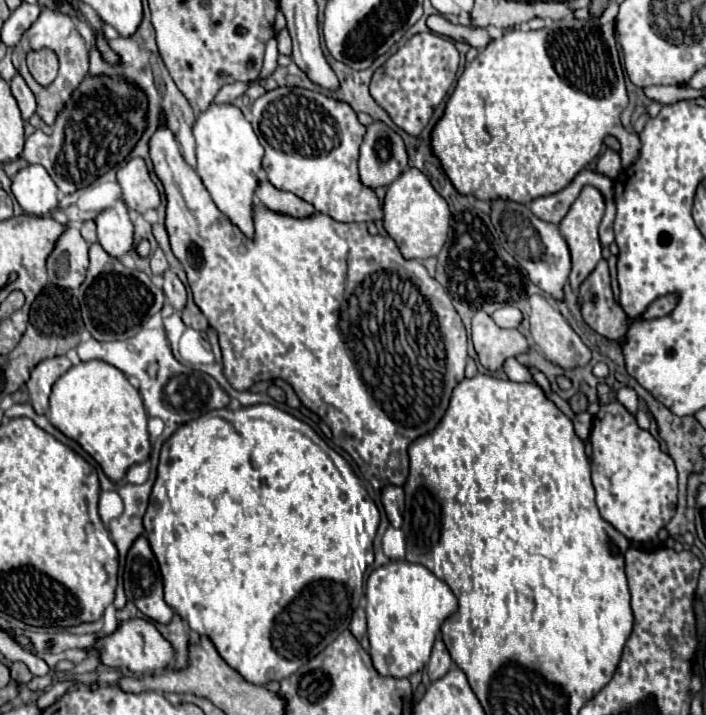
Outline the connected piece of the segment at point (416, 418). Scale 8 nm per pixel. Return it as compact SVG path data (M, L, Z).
M162 125L156 131L156 135L150 139L150 157L154 161L154 169L160 177L160 181L164 183L164 191L166 191L166 199L168 199L166 229L170 235L172 251L180 259L180 263L184 265L184 271L188 275L188 285L194 295L194 303L204 313L210 327L216 329L216 333L218 333L220 349L224 355L224 375L228 377L232 387L238 391L244 391L244 389L250 389L258 381L284 379L286 383L292 385L292 389L296 391L302 405L308 407L310 411L314 411L332 429L334 443L338 447L342 447L358 463L364 477L366 477L366 463L368 463L368 471L372 473L372 477L376 477L380 487L388 487L388 485L402 487L408 481L408 447L410 447L410 443L414 443L418 437L428 435L436 429L436 425L440 423L440 419L444 417L444 413L448 409L454 387L464 379L464 367L466 367L466 357L468 357L466 355L466 329L464 329L458 313L454 311L446 289L436 279L432 279L428 275L428 271L424 269L424 265L420 261L416 261L416 259L406 261L390 237L368 235L364 223L346 225L346 223L338 223L322 213L314 213L312 217L306 217L306 219L296 219L296 217L274 213L270 209L254 207L256 235L254 235L254 241L250 241L214 205L210 193L202 185L196 171L190 169L190 165L182 159L178 141L174 139L174 135L170 133L170 129L166 125Z

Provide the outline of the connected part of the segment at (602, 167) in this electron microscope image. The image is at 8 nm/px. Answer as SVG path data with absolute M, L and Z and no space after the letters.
M608 147L608 149L600 155L596 171L598 171L598 173L604 173L604 175L608 175L608 177L612 177L612 179L614 179L614 177L622 171L618 151L614 151L614 149L610 149L610 147Z

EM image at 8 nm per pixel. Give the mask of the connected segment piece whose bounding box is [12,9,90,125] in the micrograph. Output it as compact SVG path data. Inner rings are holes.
M46 9L40 13L38 21L24 33L22 41L16 45L14 49L14 55L12 55L12 63L16 67L16 71L24 77L24 81L28 83L28 87L32 89L32 93L36 95L36 103L38 103L38 115L42 117L42 121L46 125L52 125L56 121L56 115L58 111L64 107L66 99L70 99L72 91L78 87L78 83L84 79L84 75L88 73L88 45L84 41L84 37L78 33L74 21L70 15L64 15L60 11L52 11L52 9ZM42 47L50 47L58 59L60 59L60 73L56 77L56 81L52 81L48 87L42 87L42 85L36 85L34 77L28 73L26 69L26 55L28 51L34 51L34 49L42 49Z

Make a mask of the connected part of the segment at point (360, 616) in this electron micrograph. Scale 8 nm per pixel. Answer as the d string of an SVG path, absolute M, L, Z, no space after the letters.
M356 609L354 615L352 615L352 623L350 623L350 631L356 639L362 639L366 635L366 615L364 615L364 609Z

